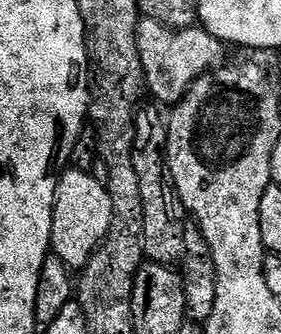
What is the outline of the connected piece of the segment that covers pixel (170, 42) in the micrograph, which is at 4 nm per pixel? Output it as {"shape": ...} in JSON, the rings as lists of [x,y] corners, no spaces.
{"shape":[[[143,17],[139,20],[139,52],[145,87],[163,103],[178,104],[179,100],[187,94],[187,90],[195,84],[196,79],[202,78],[203,75],[228,62],[227,51],[229,51],[228,44],[210,35],[202,26],[176,29],[165,27],[156,19]]]}

